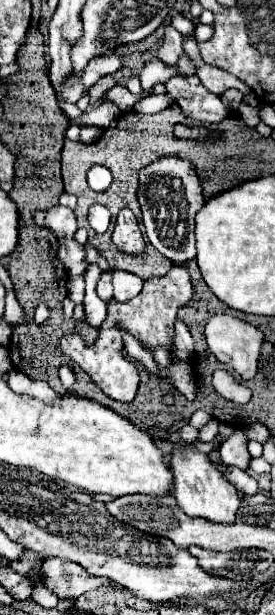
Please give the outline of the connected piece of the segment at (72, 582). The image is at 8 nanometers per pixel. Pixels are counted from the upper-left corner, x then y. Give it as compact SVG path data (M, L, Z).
M47 559L43 563L41 573L43 585L59 599L77 599L79 595L91 591L93 587L109 587L109 585L113 585L113 589L117 591L127 591L125 587L115 585L109 579L89 575L81 565L75 565L65 559Z

